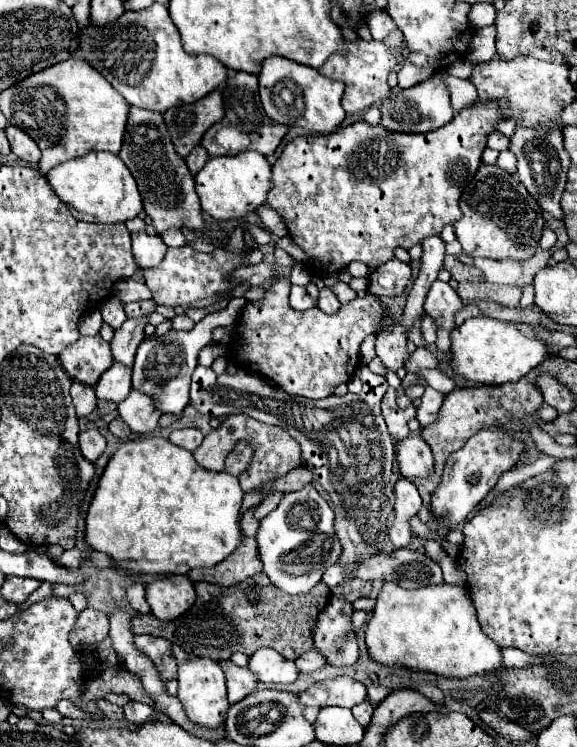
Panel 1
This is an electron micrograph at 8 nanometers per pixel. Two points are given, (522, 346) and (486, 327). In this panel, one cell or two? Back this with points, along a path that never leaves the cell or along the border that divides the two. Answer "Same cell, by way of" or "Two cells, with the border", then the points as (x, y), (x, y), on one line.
Same cell, by way of (504, 335)

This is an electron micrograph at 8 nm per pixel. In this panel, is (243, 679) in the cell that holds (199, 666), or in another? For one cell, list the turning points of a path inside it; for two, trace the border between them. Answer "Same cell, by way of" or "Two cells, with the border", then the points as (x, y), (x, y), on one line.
Two cells, with the border (220, 662), (220, 665), (224, 670), (224, 675), (226, 676), (227, 696), (229, 704), (231, 706)

